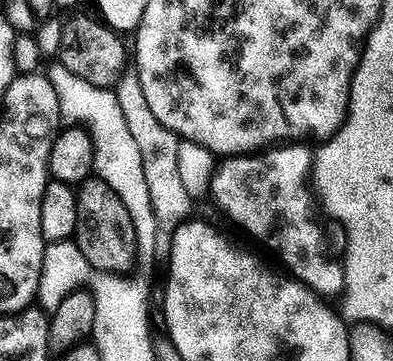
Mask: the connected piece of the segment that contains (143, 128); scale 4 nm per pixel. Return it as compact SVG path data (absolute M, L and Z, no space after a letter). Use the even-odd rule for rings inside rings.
M129 68L122 73L117 80L115 91L120 111L127 120L128 131L136 141L140 159L143 160L144 178L147 179L148 195L151 207L154 209L155 226L158 229L155 236L155 252L158 259L165 260L169 257L169 245L173 242L173 233L192 215L189 213L195 206L195 199L189 195L187 188L183 188L183 180L179 176L179 144L182 139L163 124L159 124L159 120L155 120L143 93L143 84L139 84L136 69Z

